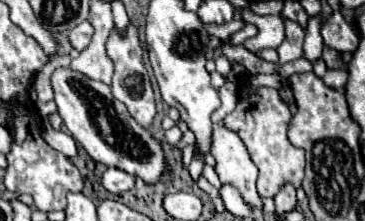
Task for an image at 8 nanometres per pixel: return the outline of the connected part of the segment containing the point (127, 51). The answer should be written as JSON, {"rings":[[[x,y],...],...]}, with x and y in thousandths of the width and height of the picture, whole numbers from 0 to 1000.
{"rings":[[[353,109],[342,163],[332,163],[321,136],[310,136],[304,172],[293,181],[293,244],[315,281],[315,335],[310,335],[310,380],[304,380],[310,434],[348,480],[353,516],[370,534],[370,552],[381,570],[408,588],[419,525],[425,525],[425,434],[419,434],[408,326],[397,317],[397,290],[392,290],[392,226],[375,181],[375,127],[364,109]]]}

